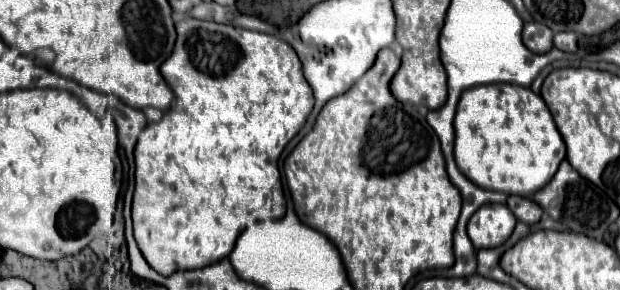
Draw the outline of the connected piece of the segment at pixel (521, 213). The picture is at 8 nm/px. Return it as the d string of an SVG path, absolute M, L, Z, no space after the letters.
M512 195L512 197L508 197L508 207L516 215L516 219L526 223L526 225L538 223L542 213L544 213L542 207L536 201L532 201L530 197L516 197L516 195Z

